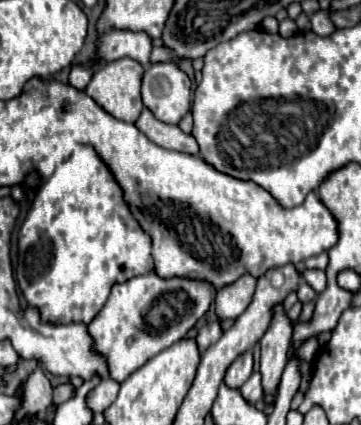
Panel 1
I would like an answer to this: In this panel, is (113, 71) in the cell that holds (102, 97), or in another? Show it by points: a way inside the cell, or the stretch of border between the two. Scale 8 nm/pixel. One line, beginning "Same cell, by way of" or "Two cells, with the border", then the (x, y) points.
Same cell, by way of (106, 84)

